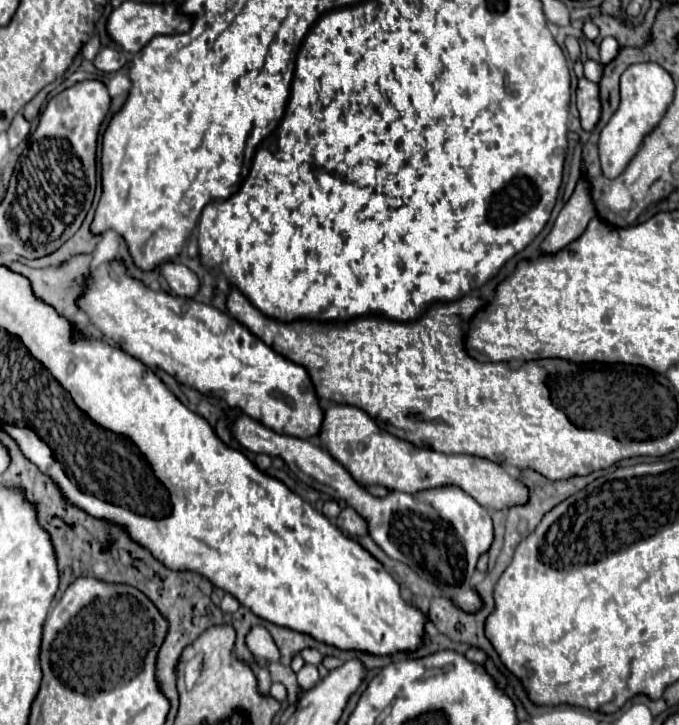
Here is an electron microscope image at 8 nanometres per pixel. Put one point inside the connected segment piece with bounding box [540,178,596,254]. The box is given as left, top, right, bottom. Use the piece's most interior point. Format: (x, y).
(572, 222)

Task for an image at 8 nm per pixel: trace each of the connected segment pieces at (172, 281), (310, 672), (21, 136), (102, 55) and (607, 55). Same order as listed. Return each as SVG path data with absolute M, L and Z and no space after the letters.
M168 262L168 264L164 264L162 274L168 280L170 290L176 296L194 298L198 294L198 290L200 290L200 282L198 282L196 274L190 268L186 268L184 264L180 264L180 262Z
M304 666L300 672L298 672L298 684L300 684L300 688L304 690L304 692L308 692L310 688L314 688L316 684L320 682L320 678L318 678L318 668L316 666Z
M16 114L16 118L12 120L10 128L8 128L8 140L10 140L10 148L16 148L22 140L26 140L30 132L30 122L24 120L22 114Z
M112 46L100 50L98 56L94 58L94 66L96 66L100 72L104 72L104 74L122 70L122 68L126 66L126 62L128 62L128 56L126 56L124 52L120 52L120 50L112 48Z
M611 37L603 39L599 46L600 62L602 62L602 64L610 63L610 60L616 57L619 49L620 46L616 39Z

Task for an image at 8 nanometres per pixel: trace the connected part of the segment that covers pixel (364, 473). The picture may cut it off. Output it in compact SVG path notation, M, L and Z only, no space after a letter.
M356 406L328 408L324 414L324 438L320 438L320 442L364 486L376 484L408 494L440 486L458 486L488 510L524 506L530 498L528 488L510 476L500 464L468 454L442 454L428 448L418 448L382 430L364 410Z

